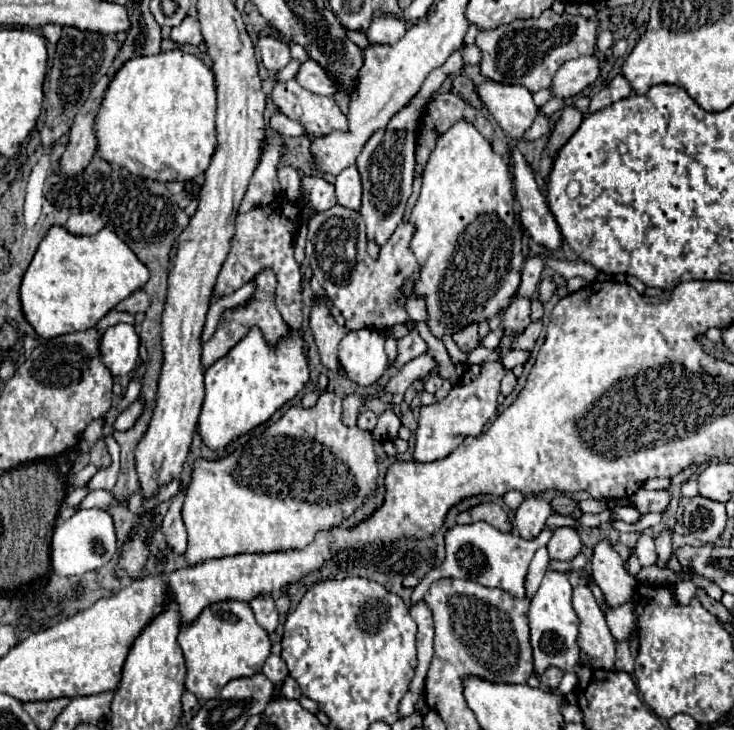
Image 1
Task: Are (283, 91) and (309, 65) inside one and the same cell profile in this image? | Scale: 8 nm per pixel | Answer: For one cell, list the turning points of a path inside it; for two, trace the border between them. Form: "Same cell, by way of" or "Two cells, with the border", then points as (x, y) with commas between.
Two cells, with the border (296, 77), (296, 80), (304, 88), (310, 90), (310, 92), (334, 97)

